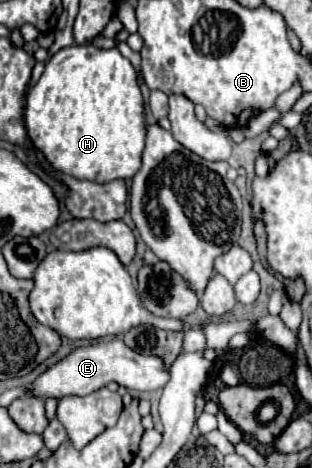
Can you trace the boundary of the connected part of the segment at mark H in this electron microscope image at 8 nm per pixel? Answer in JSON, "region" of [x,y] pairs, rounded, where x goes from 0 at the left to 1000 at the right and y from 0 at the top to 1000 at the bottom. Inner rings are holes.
{"region":[[[231,94],[186,107],[154,132],[135,167],[90,197],[83,269],[103,303],[141,325],[173,363],[224,372],[250,385],[353,389],[372,380],[423,380],[449,363],[455,312],[468,295],[468,239],[436,154],[378,103],[308,103]]]}

